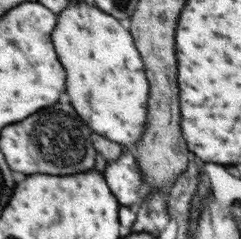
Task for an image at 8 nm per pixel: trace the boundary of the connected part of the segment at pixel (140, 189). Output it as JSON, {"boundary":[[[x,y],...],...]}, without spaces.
{"boundary":[[[121,153],[117,161],[111,161],[103,169],[105,181],[109,181],[109,189],[117,193],[117,201],[121,201],[121,205],[133,205],[147,197],[147,185],[141,181],[139,171],[129,153]]]}

